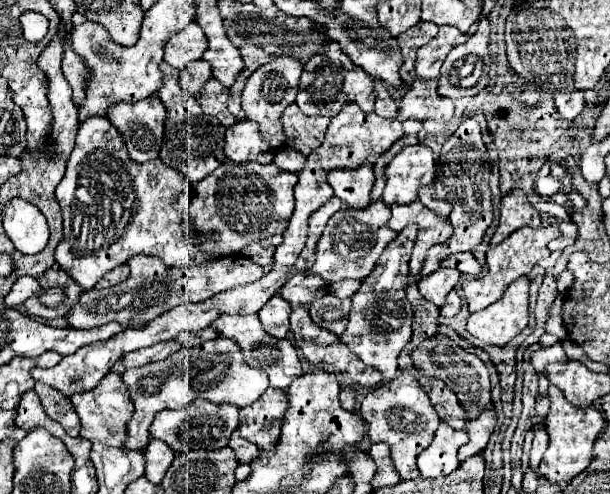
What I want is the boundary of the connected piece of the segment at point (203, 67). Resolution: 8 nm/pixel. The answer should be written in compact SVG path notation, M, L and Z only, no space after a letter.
M197 60L193 62L189 68L181 70L181 88L185 92L189 92L193 98L199 98L201 92L201 84L205 80L211 78L211 70L209 70L209 62L205 60Z

